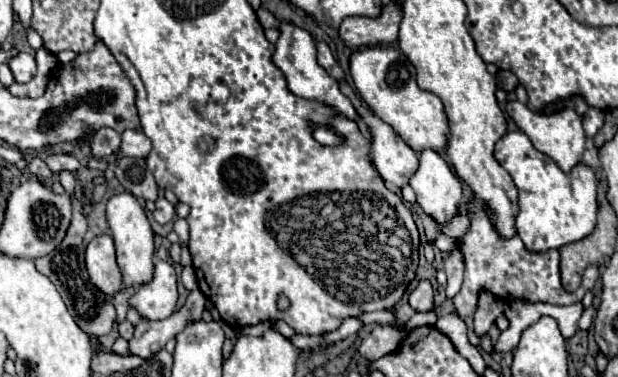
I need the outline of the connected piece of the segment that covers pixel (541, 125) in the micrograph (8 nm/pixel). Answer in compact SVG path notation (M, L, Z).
M510 101L506 105L506 113L516 121L518 129L524 131L530 137L532 145L540 153L552 157L562 171L570 171L576 163L582 161L582 151L584 151L586 135L584 135L584 129L582 129L582 119L578 117L578 113L574 109L562 109L558 113L546 115L546 113L532 111L528 105L524 105L520 101Z

